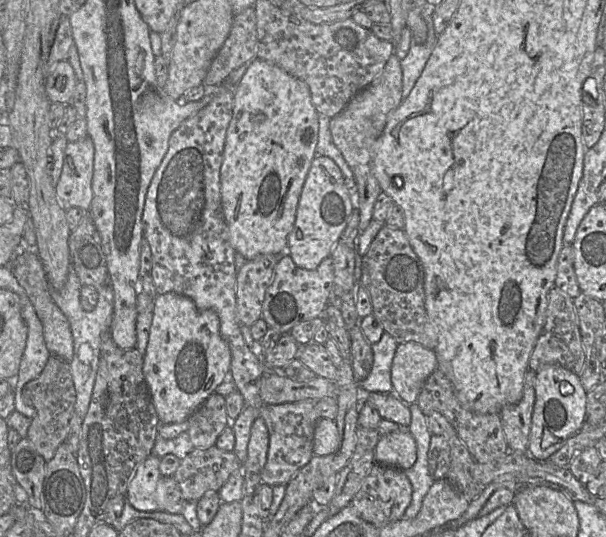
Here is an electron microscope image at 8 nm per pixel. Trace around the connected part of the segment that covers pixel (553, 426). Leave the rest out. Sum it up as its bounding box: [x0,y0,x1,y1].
[527,365,586,462]

